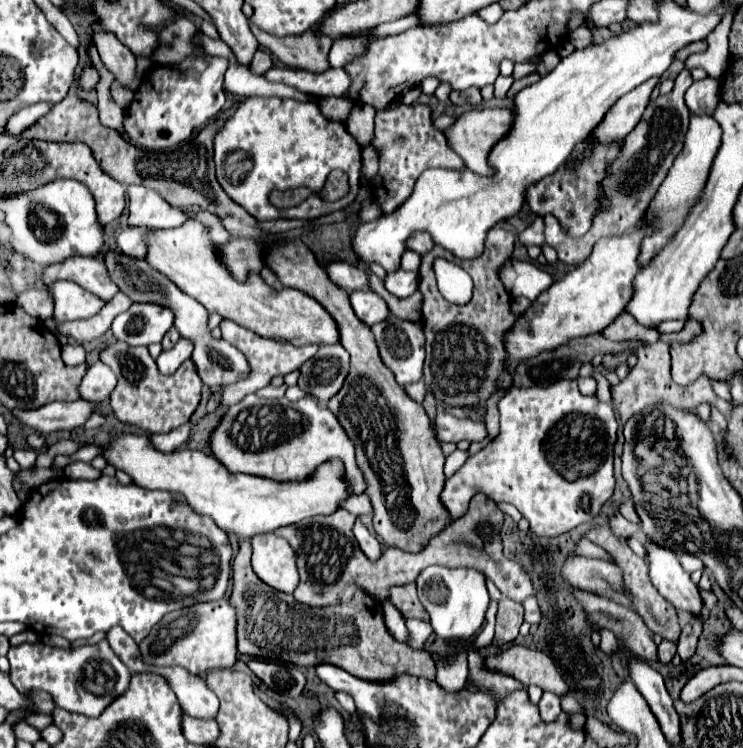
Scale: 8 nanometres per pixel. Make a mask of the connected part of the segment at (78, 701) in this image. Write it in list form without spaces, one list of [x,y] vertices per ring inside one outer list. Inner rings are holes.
[[[106,640],[94,646],[82,646],[72,650],[52,648],[42,642],[18,644],[8,650],[10,678],[12,684],[24,694],[32,688],[42,688],[52,694],[58,708],[68,712],[80,712],[86,716],[100,716],[100,712],[120,694],[126,692],[132,672],[128,666],[112,652]]]

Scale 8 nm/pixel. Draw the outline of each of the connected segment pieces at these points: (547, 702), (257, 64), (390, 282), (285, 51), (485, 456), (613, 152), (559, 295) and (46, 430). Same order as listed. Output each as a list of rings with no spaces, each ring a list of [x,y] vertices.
[[[544,692],[540,702],[538,702],[538,708],[540,708],[540,716],[544,722],[554,722],[560,712],[562,712],[562,706],[560,706],[560,698],[552,692]]]
[[[256,52],[254,58],[252,58],[252,64],[250,64],[252,74],[264,76],[270,68],[272,68],[272,60],[270,60],[270,56],[268,56],[266,52]]]
[[[396,270],[386,276],[386,290],[398,298],[408,298],[418,290],[418,274],[408,272],[408,270]]]
[[[252,26],[252,32],[262,46],[266,46],[272,54],[276,54],[280,62],[284,62],[290,68],[308,70],[314,74],[322,74],[330,68],[328,52],[332,40],[328,36],[316,36],[316,30],[304,32],[304,36],[288,36],[288,38],[272,36],[256,26]]]
[[[560,380],[550,386],[512,388],[500,402],[500,434],[476,456],[470,456],[452,478],[446,480],[440,500],[452,512],[452,520],[468,510],[474,494],[486,494],[496,502],[514,504],[530,522],[530,532],[538,536],[560,536],[598,516],[602,504],[614,492],[612,452],[616,442],[616,416],[610,404],[598,402],[596,396],[580,394],[576,380]]]
[[[586,138],[584,142],[580,142],[580,144],[574,148],[572,156],[564,162],[564,166],[560,166],[560,170],[558,170],[556,174],[542,178],[540,182],[532,184],[532,186],[528,188],[528,192],[526,192],[526,200],[528,200],[530,208],[532,208],[532,212],[534,212],[534,214],[540,214],[540,216],[554,214],[554,216],[560,220],[560,224],[568,230],[570,236],[582,236],[582,234],[588,232],[588,228],[590,228],[590,224],[592,224],[592,216],[596,214],[596,208],[598,208],[596,198],[598,198],[598,194],[600,194],[598,188],[600,188],[600,180],[604,178],[606,164],[610,164],[610,162],[618,156],[618,152],[620,152],[620,144],[596,146],[594,152],[592,152],[592,156],[586,158],[576,172],[568,170],[568,168],[566,168],[568,162],[574,160],[576,156],[580,156],[582,150],[586,150],[586,148],[590,148],[590,138]]]
[[[634,230],[620,238],[602,238],[580,266],[544,290],[532,306],[516,318],[516,324],[504,334],[504,372],[514,374],[516,364],[538,356],[540,352],[552,352],[552,348],[560,348],[560,344],[566,344],[576,336],[598,334],[622,314],[632,294],[632,280],[640,270],[636,264],[642,240],[640,234],[640,230]]]
[[[76,400],[76,402],[52,402],[44,404],[44,408],[34,408],[32,412],[12,412],[12,414],[20,424],[40,434],[50,434],[56,430],[72,430],[84,426],[90,412],[94,412],[94,406],[90,402]]]

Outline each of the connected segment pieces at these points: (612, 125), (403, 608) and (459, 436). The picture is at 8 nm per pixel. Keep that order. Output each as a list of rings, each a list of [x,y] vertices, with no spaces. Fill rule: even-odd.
[[[650,78],[636,86],[630,94],[624,94],[620,100],[616,100],[616,104],[606,112],[604,120],[592,130],[590,136],[596,136],[596,140],[624,140],[640,122],[656,84],[658,78]]]
[[[416,584],[392,588],[390,598],[398,606],[404,618],[422,618],[424,622],[428,622],[428,612],[424,612],[424,608],[420,612],[420,602],[416,598]]]
[[[438,406],[438,416],[436,416],[436,434],[440,442],[454,442],[458,444],[460,440],[468,442],[480,442],[484,436],[488,436],[488,430],[484,428],[484,422],[474,422],[474,420],[460,420]]]

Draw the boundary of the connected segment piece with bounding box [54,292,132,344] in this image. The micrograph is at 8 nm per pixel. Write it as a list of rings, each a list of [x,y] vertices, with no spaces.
[[[118,292],[112,302],[108,302],[96,316],[86,318],[86,320],[74,320],[74,322],[56,322],[56,330],[62,334],[70,334],[78,344],[86,344],[98,336],[102,336],[116,314],[128,310],[132,306],[132,300],[128,300],[128,296],[124,296],[122,292]]]

